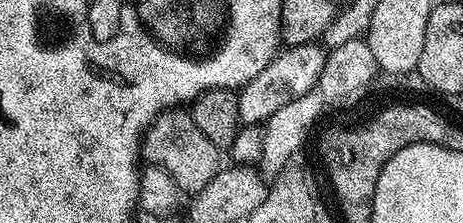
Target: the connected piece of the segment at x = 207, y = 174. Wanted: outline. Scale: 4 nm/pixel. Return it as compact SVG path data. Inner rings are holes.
M174 108L163 110L157 118L145 130L141 139L140 157L148 165L163 168L171 180L186 195L196 196L222 169L222 151L218 150L207 136L203 136L203 131L196 126L192 113L185 108Z

